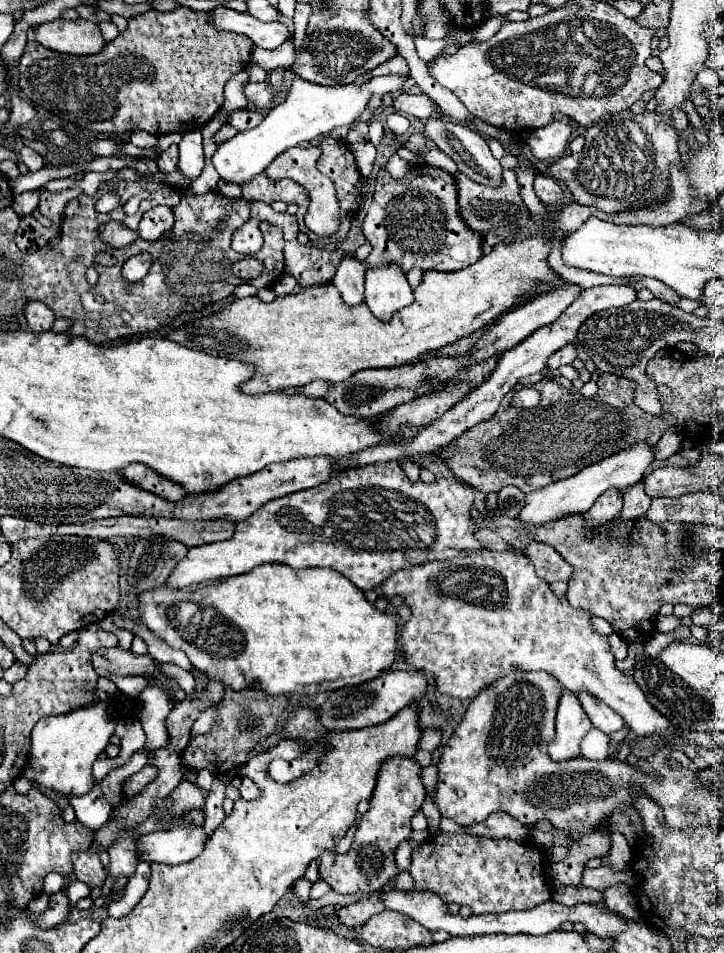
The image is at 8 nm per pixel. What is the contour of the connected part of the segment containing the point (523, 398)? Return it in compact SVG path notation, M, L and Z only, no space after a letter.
M524 387L524 389L516 391L512 397L512 407L520 407L520 409L536 407L538 403L540 403L540 395L538 395L538 391L534 391L534 387Z

